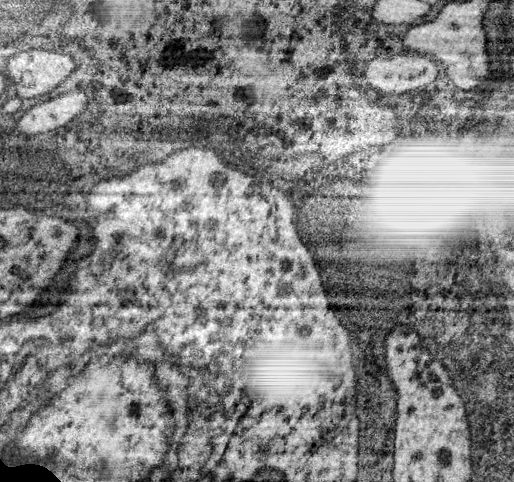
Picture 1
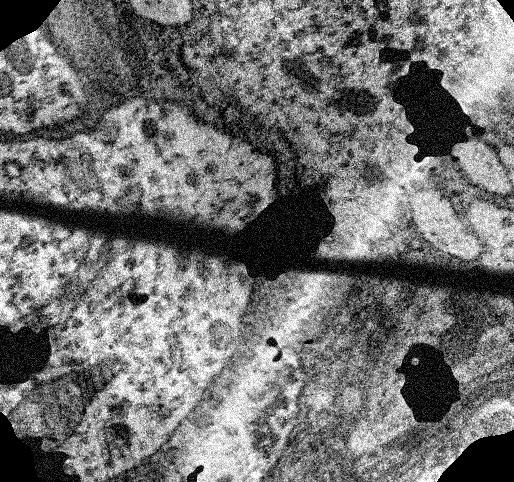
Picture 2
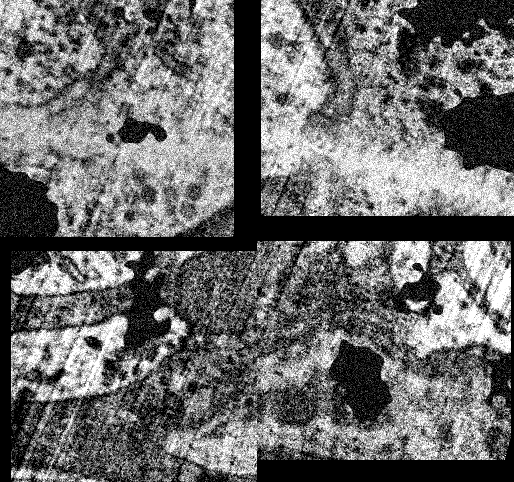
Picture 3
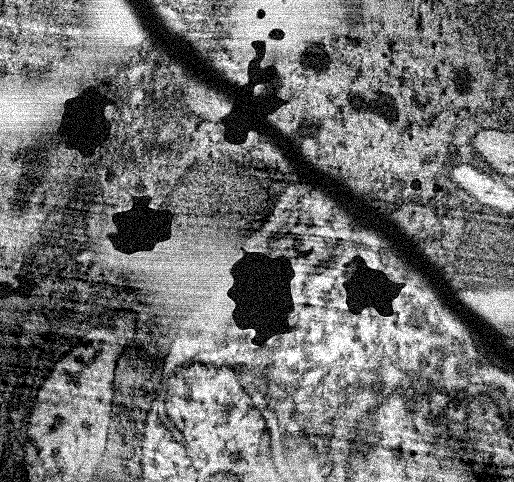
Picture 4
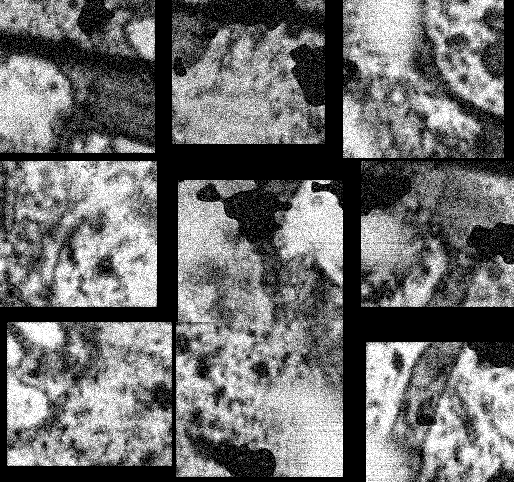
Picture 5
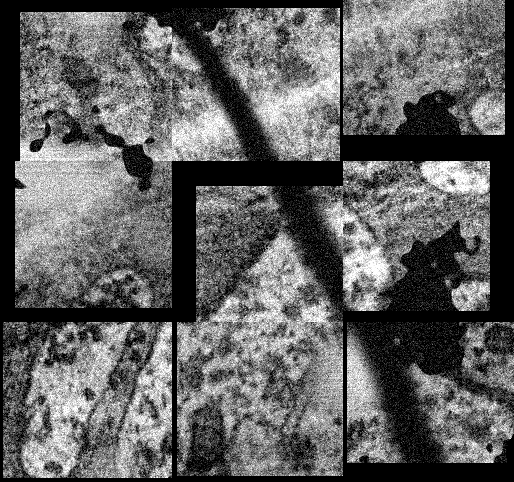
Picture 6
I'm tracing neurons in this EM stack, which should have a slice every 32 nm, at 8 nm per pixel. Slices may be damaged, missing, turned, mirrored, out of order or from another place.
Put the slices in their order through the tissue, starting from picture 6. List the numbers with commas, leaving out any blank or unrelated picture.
6, 2, 3, 5, 1, 4

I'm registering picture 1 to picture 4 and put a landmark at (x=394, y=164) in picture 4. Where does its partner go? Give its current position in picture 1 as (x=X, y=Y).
(x=150, y=107)

